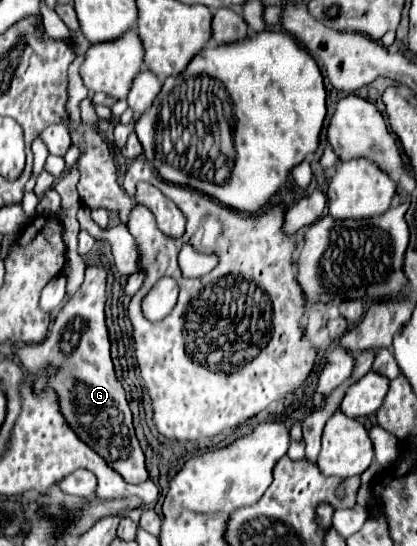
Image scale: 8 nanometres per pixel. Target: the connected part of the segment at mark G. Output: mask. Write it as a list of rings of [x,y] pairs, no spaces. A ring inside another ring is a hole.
[[[100,264],[86,270],[86,282],[82,282],[80,292],[76,292],[74,296],[76,298],[70,298],[54,318],[48,338],[38,346],[24,346],[20,350],[20,362],[28,372],[36,374],[42,374],[46,364],[58,366],[58,374],[50,380],[50,386],[56,388],[62,404],[62,414],[72,430],[78,432],[78,436],[96,454],[100,454],[108,462],[108,466],[114,468],[126,482],[146,482],[150,480],[150,476],[144,466],[144,452],[136,440],[128,400],[114,376],[110,358],[110,340],[104,322],[106,272]],[[76,334],[80,334],[78,340]]]

